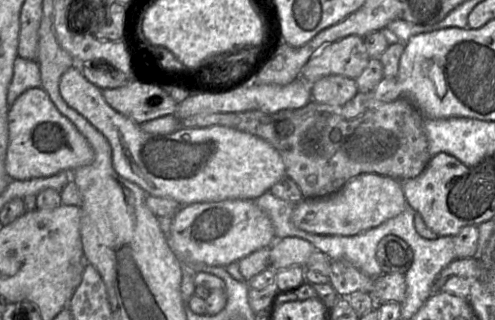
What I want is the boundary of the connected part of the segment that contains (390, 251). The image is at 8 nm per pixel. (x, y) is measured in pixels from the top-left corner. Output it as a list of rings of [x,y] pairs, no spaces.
[[[389,234],[379,242],[376,258],[383,274],[405,274],[413,262],[414,253],[407,242]]]

